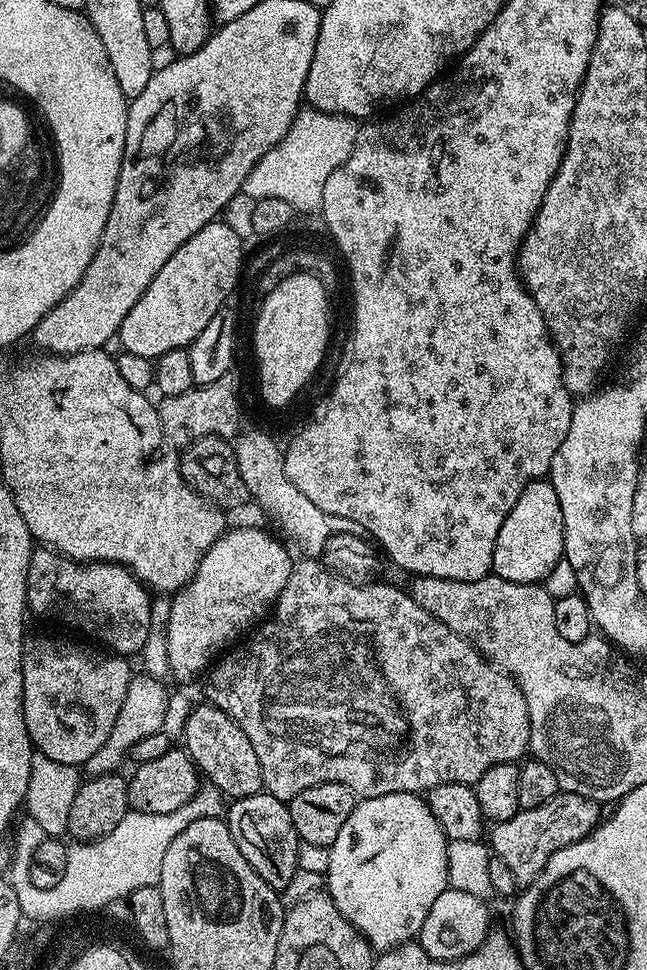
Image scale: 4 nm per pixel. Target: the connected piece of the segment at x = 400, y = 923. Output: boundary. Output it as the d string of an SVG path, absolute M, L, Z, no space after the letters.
M395 792L369 800L361 799L350 818L346 818L342 830L338 830L338 838L334 838L328 848L330 866L326 873L326 892L332 897L334 906L338 906L340 913L377 953L387 952L389 948L397 948L399 944L419 937L438 894L448 889L448 841L427 799L415 792Z

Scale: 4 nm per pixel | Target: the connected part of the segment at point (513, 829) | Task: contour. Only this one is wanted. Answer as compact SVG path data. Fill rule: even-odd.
M559 791L554 798L550 798L550 802L542 802L542 806L521 808L514 818L492 824L491 851L502 858L506 866L510 866L517 882L527 886L546 866L548 857L590 835L602 819L600 808L601 805L595 800L587 800L573 792Z

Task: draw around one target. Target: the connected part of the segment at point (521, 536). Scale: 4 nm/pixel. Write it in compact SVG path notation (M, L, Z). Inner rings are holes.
M547 478L532 480L518 494L518 502L514 502L514 510L506 514L506 522L502 522L502 530L498 530L498 542L494 546L492 572L519 584L540 584L548 579L550 570L560 561L564 554L564 527L562 526L562 505L558 502L558 494L554 494L552 481Z

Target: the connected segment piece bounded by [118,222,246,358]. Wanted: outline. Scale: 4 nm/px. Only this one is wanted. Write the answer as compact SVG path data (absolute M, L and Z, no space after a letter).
M213 222L202 226L194 238L178 246L175 254L158 270L158 274L146 286L142 298L134 302L134 310L126 314L118 333L120 348L130 354L142 354L155 358L166 350L187 348L206 330L210 318L229 303L228 295L240 280L240 268L245 267L240 249L245 241L225 222Z

